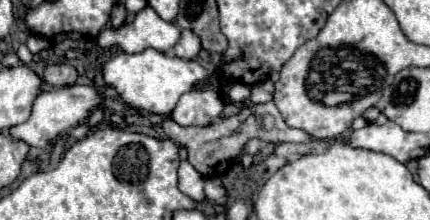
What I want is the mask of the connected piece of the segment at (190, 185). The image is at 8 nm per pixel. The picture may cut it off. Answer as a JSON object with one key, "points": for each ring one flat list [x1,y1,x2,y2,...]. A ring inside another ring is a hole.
{"points":[[180,163,178,179,180,179,180,191,184,195,192,197,196,203,202,203,206,199,206,195,204,195,204,179,190,163]]}

